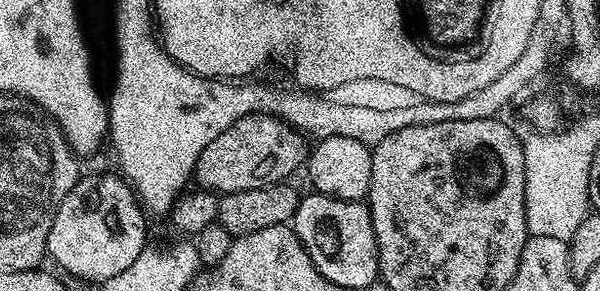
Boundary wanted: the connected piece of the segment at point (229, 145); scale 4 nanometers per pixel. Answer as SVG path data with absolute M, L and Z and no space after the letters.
M274 114L246 115L233 121L225 133L213 137L213 141L201 149L193 172L194 182L199 182L196 184L202 190L225 196L290 180L290 175L304 166L309 154L306 141L304 132Z

